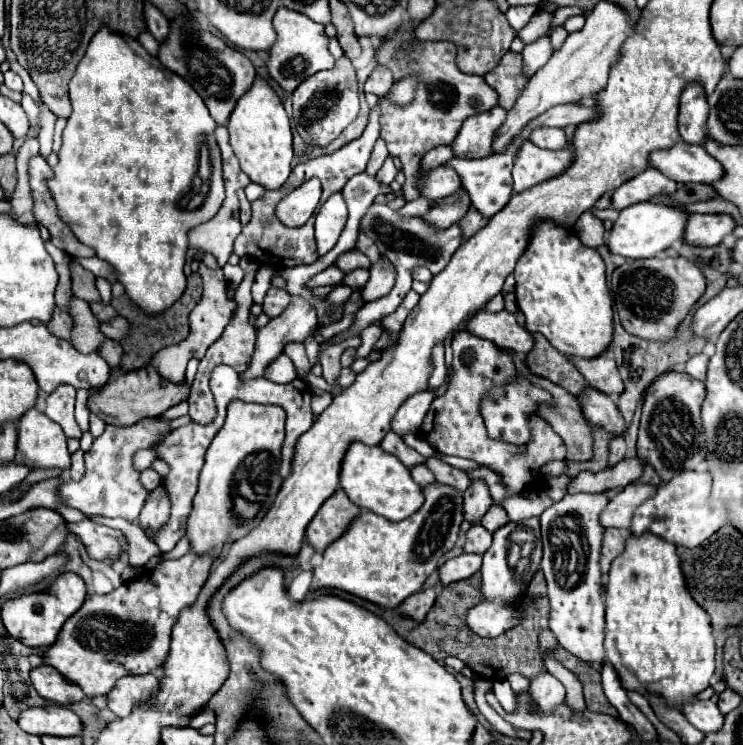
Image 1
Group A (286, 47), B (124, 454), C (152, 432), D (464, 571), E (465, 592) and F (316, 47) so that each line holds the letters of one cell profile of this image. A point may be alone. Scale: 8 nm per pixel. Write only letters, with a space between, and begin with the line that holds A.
A F
B C
D
E

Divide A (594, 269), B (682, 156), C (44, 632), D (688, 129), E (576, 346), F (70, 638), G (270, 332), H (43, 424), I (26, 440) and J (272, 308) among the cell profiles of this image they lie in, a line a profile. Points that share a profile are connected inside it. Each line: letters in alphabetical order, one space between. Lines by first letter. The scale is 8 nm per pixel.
A E
B
C
D
F
G
H I
J

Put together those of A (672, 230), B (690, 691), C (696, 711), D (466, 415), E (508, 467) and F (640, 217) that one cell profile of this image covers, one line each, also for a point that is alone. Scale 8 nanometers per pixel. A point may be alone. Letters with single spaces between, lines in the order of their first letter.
A F
B
C
D E

